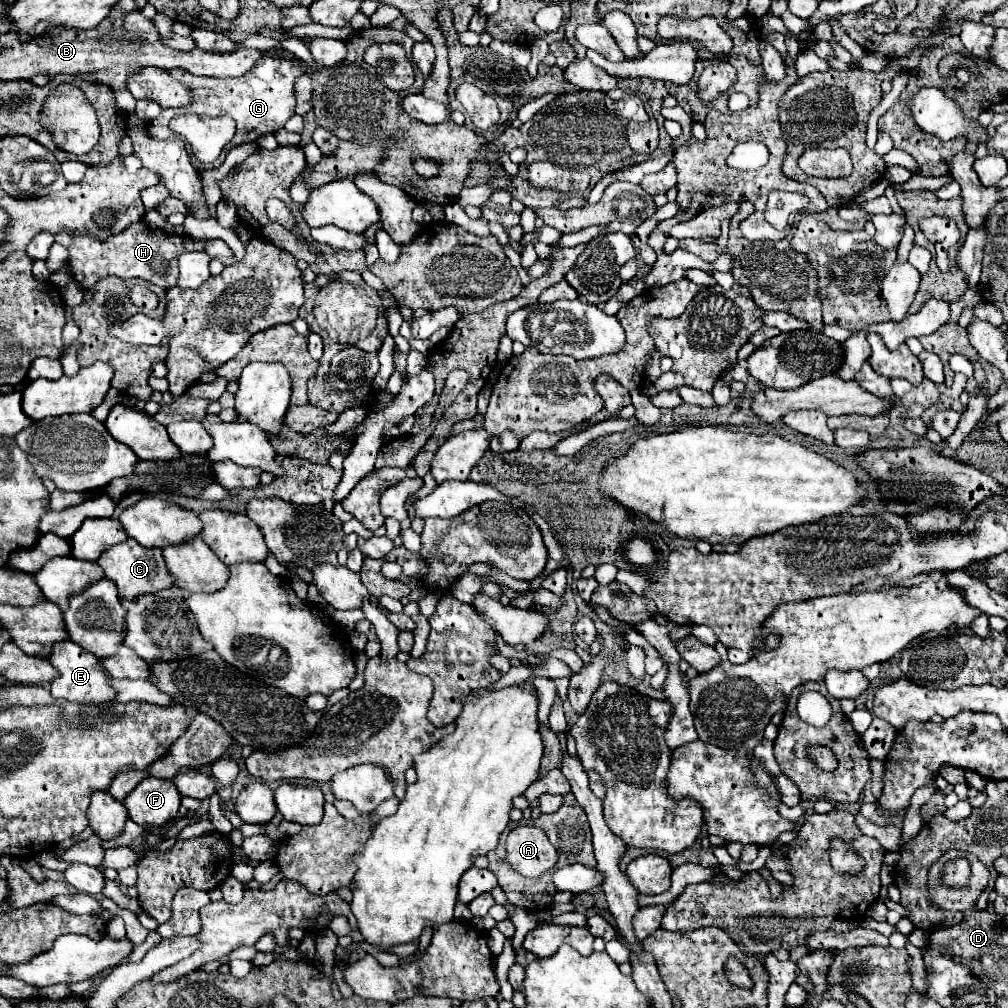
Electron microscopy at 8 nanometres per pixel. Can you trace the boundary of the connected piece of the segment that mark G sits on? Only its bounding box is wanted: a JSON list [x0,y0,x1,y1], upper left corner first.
[146,52,302,146]

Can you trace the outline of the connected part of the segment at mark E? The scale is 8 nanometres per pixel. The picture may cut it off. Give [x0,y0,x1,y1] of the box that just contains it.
[48,640,116,704]

